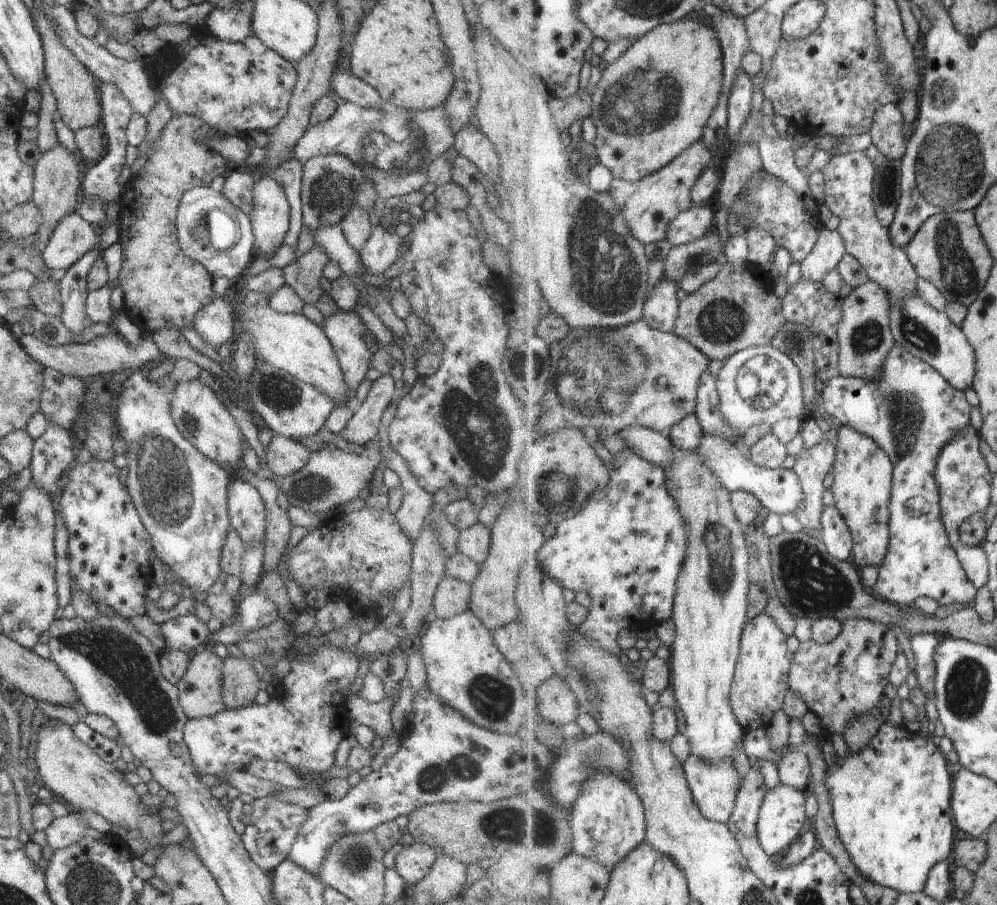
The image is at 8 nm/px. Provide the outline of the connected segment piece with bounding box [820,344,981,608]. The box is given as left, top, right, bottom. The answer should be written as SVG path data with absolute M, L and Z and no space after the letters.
M897 344L894 348L894 351L889 357L889 362L885 367L885 378L881 382L873 382L872 380L867 379L858 379L858 378L847 378L844 376L838 376L832 378L826 384L821 386L821 404L826 409L826 412L832 415L838 422L842 423L845 426L850 426L864 433L867 436L873 437L874 440L878 442L886 450L886 453L893 458L894 465L897 466L895 469L895 480L893 487L893 502L891 503L891 546L890 553L887 557L887 562L880 567L880 576L879 580L874 587L873 591L882 599L892 602L903 608L913 607L913 604L922 598L923 596L934 598L940 606L950 606L950 604L963 604L964 606L974 606L978 594L981 592L976 585L973 584L973 581L970 580L969 574L966 573L965 566L962 565L961 558L957 554L954 546L952 546L952 540L948 538L948 530L942 522L942 506L941 506L941 496L937 486L935 472L937 468L937 463L939 457L941 456L942 450L959 434L964 431L972 422L972 404L968 402L966 398L966 392L957 390L946 378L936 369L933 365L930 365L928 362L921 360L918 356L911 354L904 346Z

